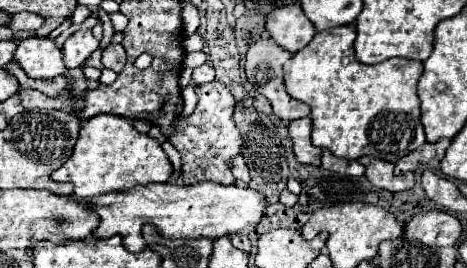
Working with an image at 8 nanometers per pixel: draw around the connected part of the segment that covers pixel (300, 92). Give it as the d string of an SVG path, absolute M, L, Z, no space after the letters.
M343 26L339 30L317 32L305 48L285 62L285 88L291 98L297 98L311 108L311 138L315 146L327 148L335 156L347 160L375 156L397 162L425 144L415 90L423 72L423 62L391 58L375 66L361 64L353 54L353 28Z

